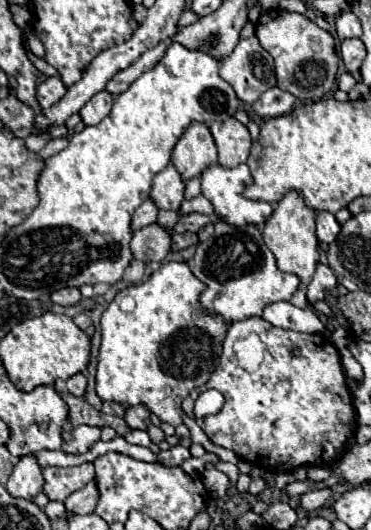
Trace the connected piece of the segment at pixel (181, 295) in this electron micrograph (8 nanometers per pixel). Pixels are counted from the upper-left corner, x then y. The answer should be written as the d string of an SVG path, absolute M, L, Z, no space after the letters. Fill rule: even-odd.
M163 263L153 275L139 283L121 289L109 303L101 317L103 341L97 357L97 395L107 401L117 401L121 405L147 405L161 421L169 425L183 423L183 399L191 389L209 381L211 373L219 365L221 347L229 329L229 323L221 315L211 315L201 307L199 295L205 283L199 281L187 263Z

